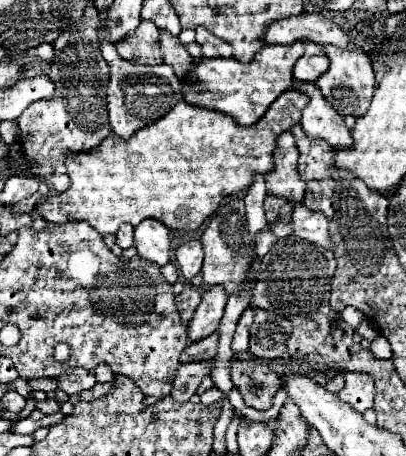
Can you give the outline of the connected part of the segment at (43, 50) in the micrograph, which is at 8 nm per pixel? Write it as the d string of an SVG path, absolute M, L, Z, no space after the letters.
M42 43L39 47L33 47L33 49L27 49L23 53L17 53L17 55L35 55L35 57L41 57L45 61L51 61L55 51L53 51L53 45L50 43Z

